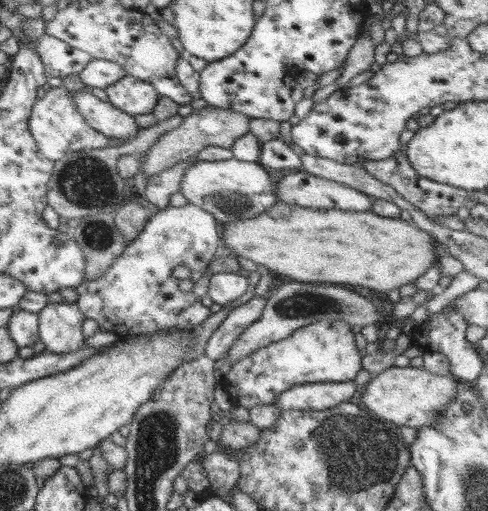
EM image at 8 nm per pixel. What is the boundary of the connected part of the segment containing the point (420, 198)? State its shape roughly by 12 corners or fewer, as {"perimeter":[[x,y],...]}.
{"perimeter":[[404,151],[355,161],[429,217],[450,217],[466,190],[419,175]]}

